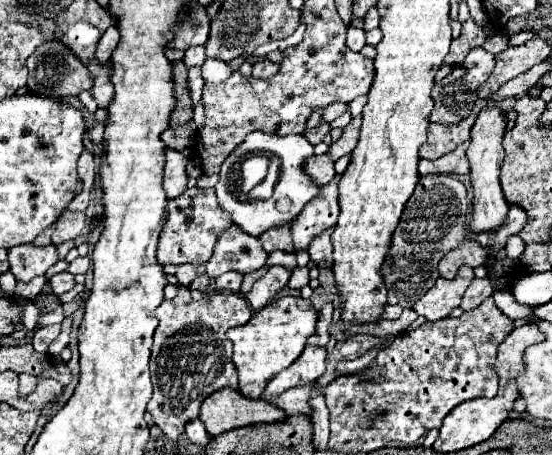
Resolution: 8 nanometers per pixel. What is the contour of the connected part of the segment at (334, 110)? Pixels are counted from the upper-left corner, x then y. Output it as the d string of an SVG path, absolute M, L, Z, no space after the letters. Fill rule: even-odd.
M333 103L333 105L327 105L327 107L323 109L321 119L323 119L325 123L331 123L331 121L333 121L333 119L337 119L345 109L347 109L347 105L345 105L345 103Z

